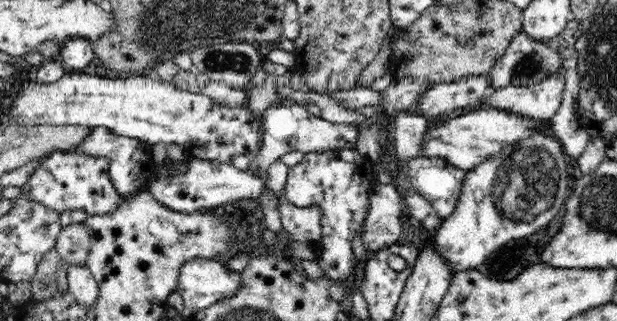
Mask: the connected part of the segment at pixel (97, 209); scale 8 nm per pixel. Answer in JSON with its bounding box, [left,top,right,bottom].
[21,150,143,216]

